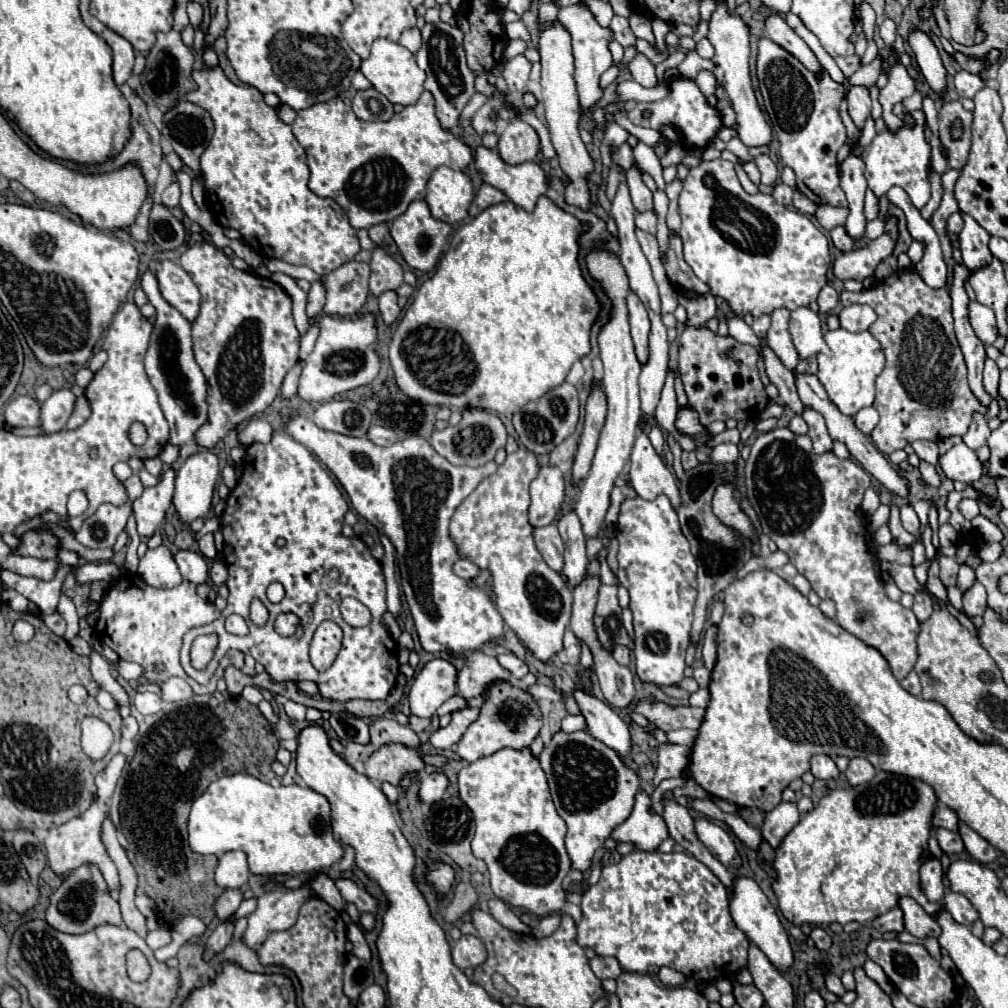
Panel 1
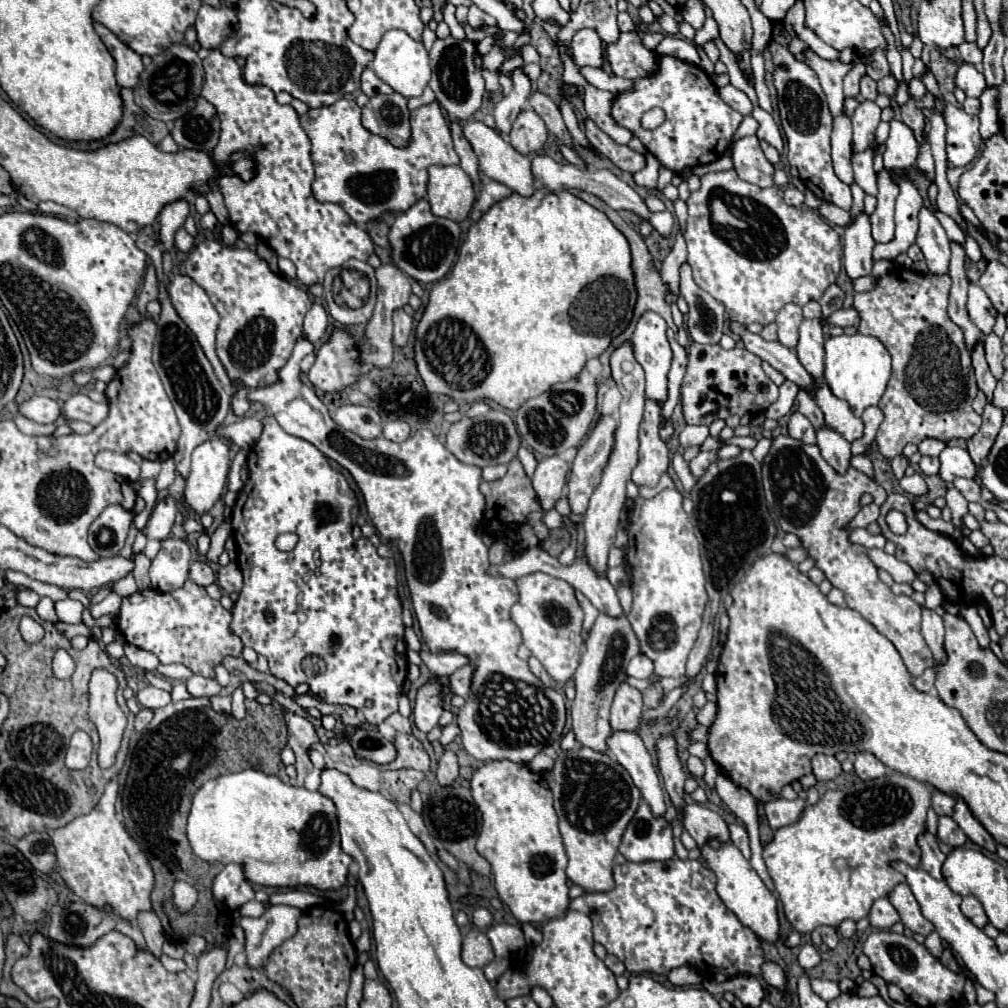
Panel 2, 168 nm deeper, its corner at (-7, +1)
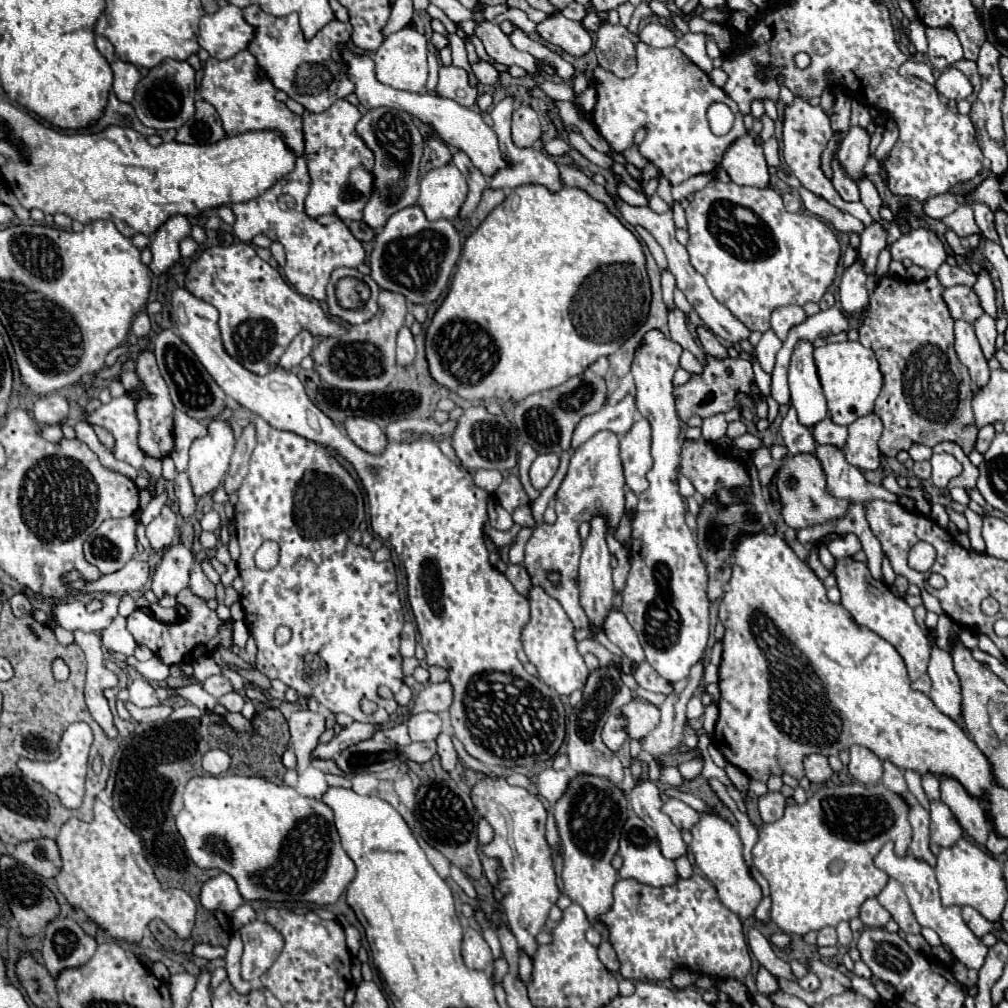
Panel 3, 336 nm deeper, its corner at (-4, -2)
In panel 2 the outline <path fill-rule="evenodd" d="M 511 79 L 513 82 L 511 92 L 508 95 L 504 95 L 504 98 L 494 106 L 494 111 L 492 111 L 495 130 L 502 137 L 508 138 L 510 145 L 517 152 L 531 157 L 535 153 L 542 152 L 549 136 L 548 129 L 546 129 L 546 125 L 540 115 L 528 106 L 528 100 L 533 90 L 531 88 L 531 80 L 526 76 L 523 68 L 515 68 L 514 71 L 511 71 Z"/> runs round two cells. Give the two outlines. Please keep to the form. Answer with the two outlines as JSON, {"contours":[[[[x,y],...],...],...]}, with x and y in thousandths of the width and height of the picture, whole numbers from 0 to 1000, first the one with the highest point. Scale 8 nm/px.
{"contours":[[[[511,67],[510,70],[507,70],[507,78],[509,81],[507,91],[500,94],[500,97],[490,105],[490,110],[488,110],[491,129],[501,137],[505,136],[514,113],[524,105],[524,99],[529,91],[527,79],[522,75],[519,67]]],[[[523,105],[512,116],[504,140],[513,151],[527,156],[538,151],[544,135],[544,128],[536,114]]]]}

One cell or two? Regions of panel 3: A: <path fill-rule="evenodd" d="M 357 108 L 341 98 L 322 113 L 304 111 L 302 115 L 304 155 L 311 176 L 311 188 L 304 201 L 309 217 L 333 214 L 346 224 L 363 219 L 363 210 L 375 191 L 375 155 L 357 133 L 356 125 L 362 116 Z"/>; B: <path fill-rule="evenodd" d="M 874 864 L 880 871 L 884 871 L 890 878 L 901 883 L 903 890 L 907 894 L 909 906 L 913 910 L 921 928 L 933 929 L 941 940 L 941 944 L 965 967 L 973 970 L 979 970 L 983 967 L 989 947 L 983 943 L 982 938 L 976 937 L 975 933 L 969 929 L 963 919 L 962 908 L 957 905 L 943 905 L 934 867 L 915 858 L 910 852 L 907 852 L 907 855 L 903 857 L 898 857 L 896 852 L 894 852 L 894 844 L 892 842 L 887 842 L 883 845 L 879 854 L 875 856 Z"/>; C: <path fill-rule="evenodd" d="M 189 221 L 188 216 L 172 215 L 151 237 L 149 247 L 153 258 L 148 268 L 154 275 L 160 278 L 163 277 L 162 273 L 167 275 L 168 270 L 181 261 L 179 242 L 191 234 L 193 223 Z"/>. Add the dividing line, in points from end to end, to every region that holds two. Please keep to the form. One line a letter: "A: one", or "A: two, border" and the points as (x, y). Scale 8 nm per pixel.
A: one
B: one
C: one

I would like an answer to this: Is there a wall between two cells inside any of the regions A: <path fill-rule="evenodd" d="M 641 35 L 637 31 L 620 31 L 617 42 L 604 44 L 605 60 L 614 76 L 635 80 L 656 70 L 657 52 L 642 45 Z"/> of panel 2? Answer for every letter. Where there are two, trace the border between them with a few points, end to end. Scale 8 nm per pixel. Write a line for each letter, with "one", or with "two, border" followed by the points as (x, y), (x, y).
A: one

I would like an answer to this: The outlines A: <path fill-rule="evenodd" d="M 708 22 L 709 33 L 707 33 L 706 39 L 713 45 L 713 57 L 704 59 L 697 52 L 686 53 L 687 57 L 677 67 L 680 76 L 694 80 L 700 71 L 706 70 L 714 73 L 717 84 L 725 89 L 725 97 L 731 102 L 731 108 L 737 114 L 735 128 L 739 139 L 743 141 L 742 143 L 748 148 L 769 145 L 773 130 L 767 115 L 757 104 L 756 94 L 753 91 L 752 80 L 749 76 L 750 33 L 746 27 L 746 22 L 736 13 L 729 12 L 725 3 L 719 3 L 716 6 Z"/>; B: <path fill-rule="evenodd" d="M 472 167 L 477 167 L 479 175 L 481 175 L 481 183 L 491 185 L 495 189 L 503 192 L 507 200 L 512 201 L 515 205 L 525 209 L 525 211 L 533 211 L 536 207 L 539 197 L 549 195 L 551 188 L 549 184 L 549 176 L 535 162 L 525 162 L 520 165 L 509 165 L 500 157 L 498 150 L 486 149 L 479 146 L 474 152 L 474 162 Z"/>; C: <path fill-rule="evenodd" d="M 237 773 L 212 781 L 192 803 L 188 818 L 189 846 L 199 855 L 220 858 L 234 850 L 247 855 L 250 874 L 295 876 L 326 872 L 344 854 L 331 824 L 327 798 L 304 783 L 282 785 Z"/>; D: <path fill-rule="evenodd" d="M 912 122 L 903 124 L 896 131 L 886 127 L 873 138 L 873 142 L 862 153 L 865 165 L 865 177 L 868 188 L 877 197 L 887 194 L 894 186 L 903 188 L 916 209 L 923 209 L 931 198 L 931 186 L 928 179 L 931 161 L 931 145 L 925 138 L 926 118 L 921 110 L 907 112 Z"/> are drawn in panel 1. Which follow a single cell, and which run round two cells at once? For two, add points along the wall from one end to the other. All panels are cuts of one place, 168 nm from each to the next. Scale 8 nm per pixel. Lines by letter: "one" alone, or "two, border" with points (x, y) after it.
A: one
B: one
C: one
D: one

